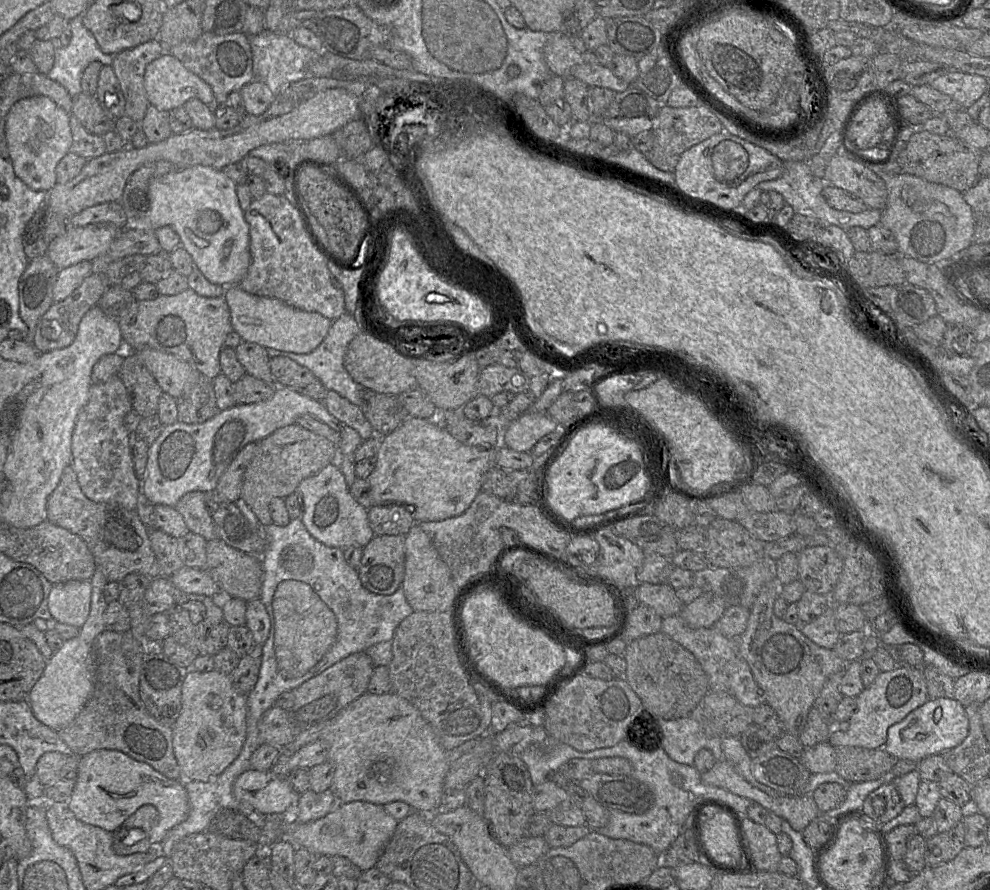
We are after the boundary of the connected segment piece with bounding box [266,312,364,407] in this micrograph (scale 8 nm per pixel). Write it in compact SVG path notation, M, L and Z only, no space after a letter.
M345 312L338 319L332 321L325 338L313 351L305 354L296 354L268 348L266 349L267 355L269 358L283 356L292 359L299 365L308 368L321 381L327 390L337 392L351 403L360 407L362 401L362 390L364 387L353 380L343 364L348 344L360 332L361 329L353 314Z

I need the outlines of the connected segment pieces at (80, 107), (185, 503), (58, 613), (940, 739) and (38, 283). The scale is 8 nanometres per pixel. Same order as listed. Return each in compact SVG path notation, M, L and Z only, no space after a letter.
M79 93L72 96L71 114L77 117L82 126L90 133L103 136L115 129L115 120L106 112L95 95Z
M188 492L174 507L182 515L190 532L202 536L207 541L219 539L204 492Z
M71 580L53 585L48 609L55 622L81 628L90 612L92 585L90 580Z
M954 698L929 699L901 722L888 729L887 741L883 749L896 760L906 759L914 762L941 755L959 746L968 736L969 720L965 707Z
M44 254L28 261L18 282L19 314L27 326L25 340L32 343L36 325L53 302L53 287L59 273Z

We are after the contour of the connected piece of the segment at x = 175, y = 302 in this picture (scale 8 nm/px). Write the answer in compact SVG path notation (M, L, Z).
M188 288L177 295L158 295L153 300L134 301L117 319L123 339L123 349L135 352L142 348L152 348L177 356L192 365L207 379L214 379L221 373L219 352L224 340L232 330L230 312L224 296L208 298Z

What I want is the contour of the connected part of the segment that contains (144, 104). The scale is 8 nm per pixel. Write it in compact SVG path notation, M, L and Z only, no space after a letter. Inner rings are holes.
M153 39L113 56L111 66L125 100L124 115L137 123L150 105L144 87L146 66L163 52L165 47Z

